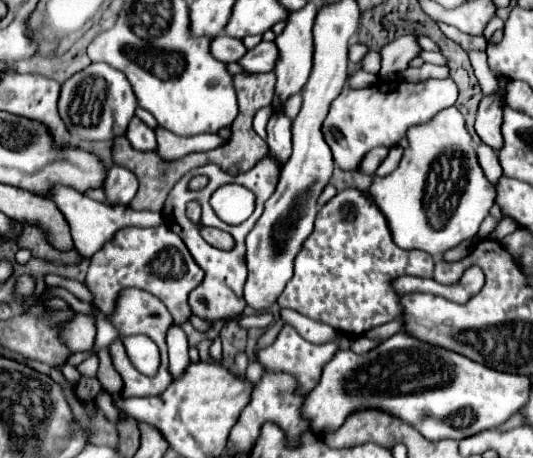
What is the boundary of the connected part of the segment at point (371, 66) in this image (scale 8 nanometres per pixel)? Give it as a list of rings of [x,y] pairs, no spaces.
[[[369,50],[361,60],[361,68],[367,72],[373,72],[373,74],[379,74],[379,52]]]

